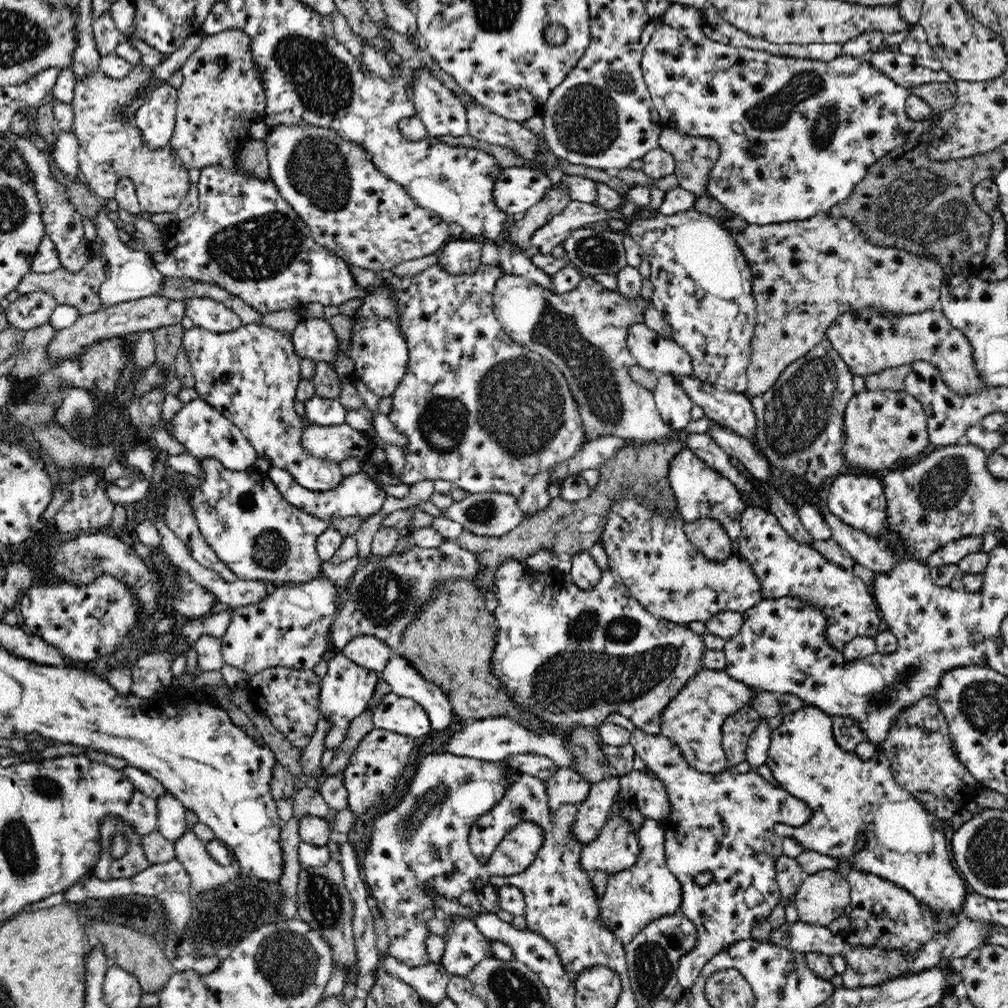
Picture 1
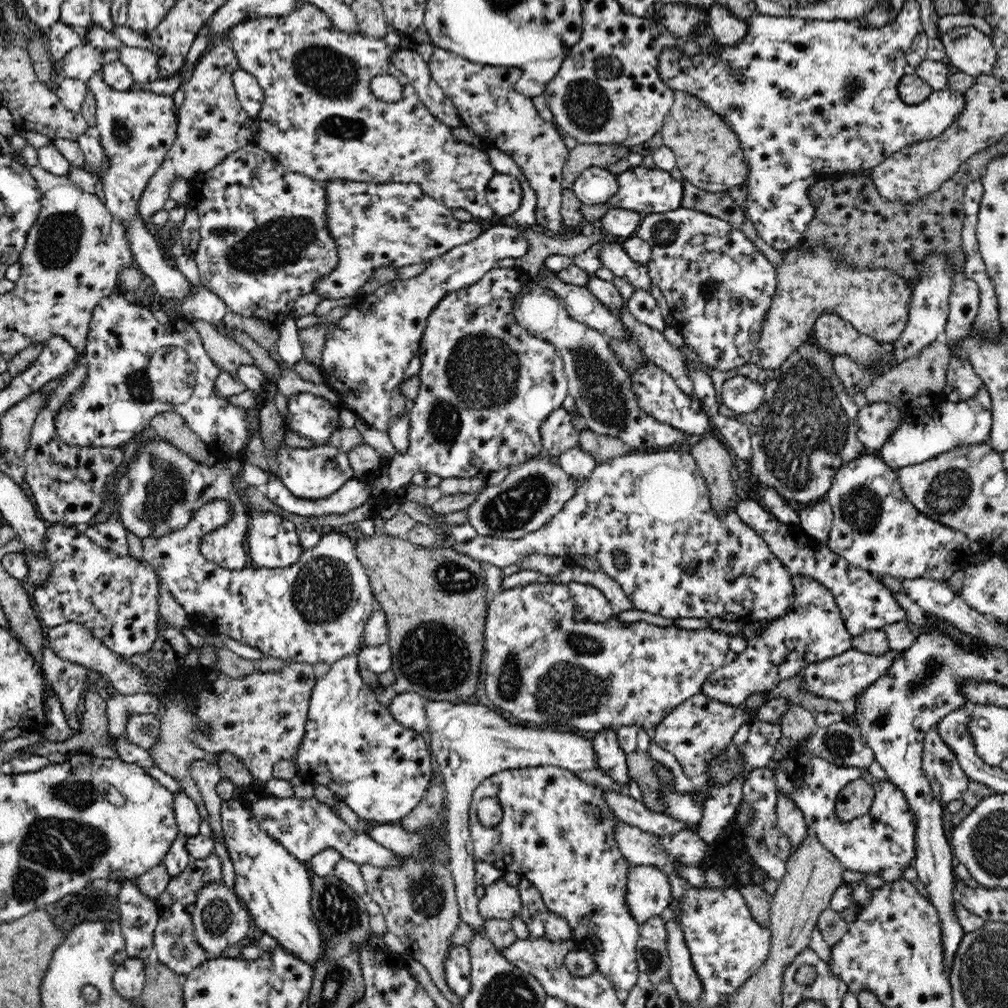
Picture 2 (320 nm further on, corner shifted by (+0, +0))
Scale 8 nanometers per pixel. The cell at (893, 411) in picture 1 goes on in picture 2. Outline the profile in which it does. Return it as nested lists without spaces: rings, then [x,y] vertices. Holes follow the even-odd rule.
[[[888,402],[868,403],[859,409],[856,419],[857,435],[865,448],[878,450],[898,426],[902,411]]]

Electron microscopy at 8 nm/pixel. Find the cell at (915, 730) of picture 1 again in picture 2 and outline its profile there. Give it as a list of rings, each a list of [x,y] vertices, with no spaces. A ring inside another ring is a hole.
[[[936,726],[924,737],[922,770],[930,781],[934,797],[944,806],[953,800],[963,800],[971,781],[962,770],[957,756],[938,734]]]

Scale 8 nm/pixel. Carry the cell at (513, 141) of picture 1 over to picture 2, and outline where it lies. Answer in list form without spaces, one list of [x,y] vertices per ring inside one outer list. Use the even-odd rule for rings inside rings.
[[[435,46],[433,49],[432,57],[430,57],[430,62],[427,63],[430,73],[432,74],[432,79],[441,87],[444,91],[444,94],[447,98],[452,100],[452,103],[456,106],[458,110],[460,119],[462,120],[463,126],[470,128],[472,132],[475,132],[479,137],[485,138],[486,142],[489,146],[496,147],[498,150],[505,152],[508,156],[511,156],[512,159],[516,161],[516,164],[520,166],[522,169],[522,173],[524,173],[524,177],[528,180],[530,187],[535,190],[537,196],[537,209],[536,209],[536,218],[539,224],[541,224],[541,229],[552,230],[552,232],[556,232],[556,234],[564,234],[568,230],[568,225],[564,224],[562,221],[562,215],[560,215],[560,208],[562,206],[562,174],[564,174],[564,165],[567,161],[567,156],[569,153],[568,148],[566,147],[566,143],[564,143],[565,136],[562,134],[560,130],[557,129],[557,126],[554,122],[546,122],[540,117],[540,114],[537,112],[533,100],[524,97],[524,94],[518,92],[516,89],[516,82],[520,79],[521,71],[515,67],[508,66],[489,66],[489,65],[478,65],[476,63],[469,62],[464,57],[460,57],[452,52],[448,52],[448,50],[440,49],[440,47]]]

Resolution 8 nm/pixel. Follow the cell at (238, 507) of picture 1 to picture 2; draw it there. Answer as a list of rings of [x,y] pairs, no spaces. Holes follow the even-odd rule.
[[[247,502],[250,514],[249,534],[247,535],[247,555],[252,566],[264,569],[280,569],[290,567],[301,560],[304,552],[299,542],[299,533],[294,524],[283,517],[270,512],[257,512]]]

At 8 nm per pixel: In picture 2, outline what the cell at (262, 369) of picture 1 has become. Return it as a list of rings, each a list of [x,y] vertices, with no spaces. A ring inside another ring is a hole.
[[[329,444],[309,448],[292,448],[285,445],[278,455],[278,462],[280,463],[280,478],[284,486],[300,499],[328,498],[331,494],[339,491],[347,483],[347,480],[355,477],[347,453]]]

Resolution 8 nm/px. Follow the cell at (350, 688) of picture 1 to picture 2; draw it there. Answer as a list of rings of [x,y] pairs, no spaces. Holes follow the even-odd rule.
[[[352,654],[352,656],[346,656],[346,658],[342,658],[342,660],[338,660],[336,664],[332,664],[328,673],[322,678],[317,679],[315,682],[311,692],[311,698],[309,700],[306,728],[304,728],[304,738],[302,738],[300,746],[296,748],[296,754],[290,758],[290,761],[296,765],[297,775],[306,783],[310,783],[312,785],[314,783],[326,785],[326,787],[328,787],[337,798],[340,798],[340,802],[343,801],[354,812],[356,812],[360,818],[364,818],[364,820],[373,824],[396,824],[400,818],[404,818],[408,812],[412,812],[424,797],[433,774],[432,754],[428,751],[426,740],[424,740],[424,738],[415,730],[406,728],[403,724],[400,724],[392,716],[389,707],[384,706],[384,704],[378,700],[378,697],[374,694],[374,690],[371,689],[371,685],[366,684],[364,679],[360,676],[357,656],[354,654]]]

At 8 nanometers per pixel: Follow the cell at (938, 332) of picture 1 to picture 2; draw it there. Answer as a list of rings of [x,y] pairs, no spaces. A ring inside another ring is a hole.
[[[824,314],[813,324],[817,344],[831,352],[845,352],[859,364],[870,364],[876,358],[888,358],[892,343],[881,343],[868,335],[855,333],[852,323],[836,314]]]

